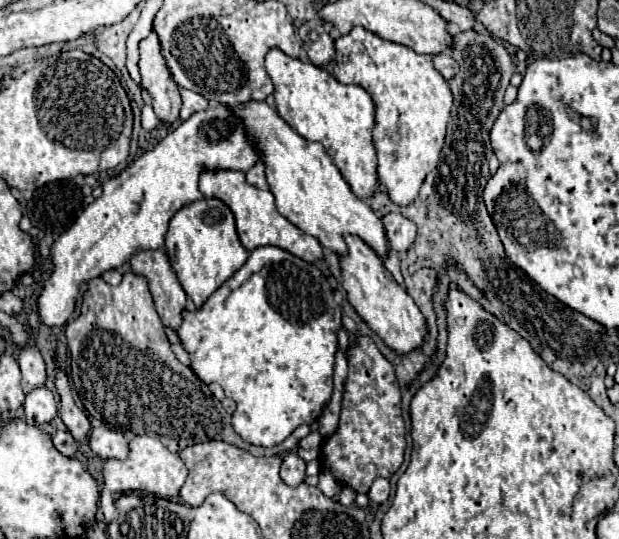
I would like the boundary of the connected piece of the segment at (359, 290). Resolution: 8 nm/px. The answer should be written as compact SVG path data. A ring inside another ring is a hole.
M346 236L346 244L348 244L348 256L340 258L340 266L344 278L342 286L348 292L350 306L368 324L368 328L374 334L378 334L384 340L384 344L392 348L396 354L406 356L414 350L420 350L428 336L428 326L426 318L422 316L414 300L410 300L408 292L394 282L392 274L384 268L382 260L370 246L366 246L356 236Z

